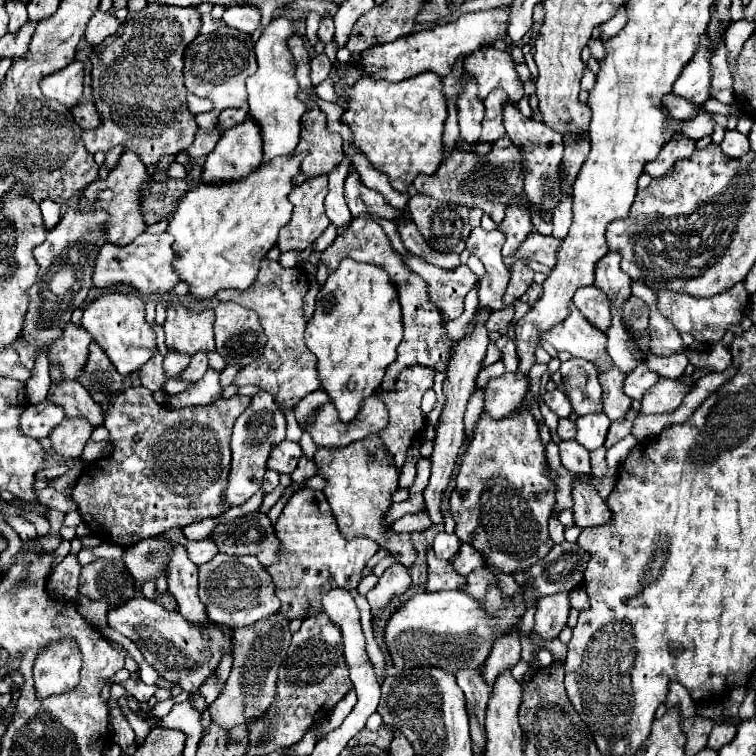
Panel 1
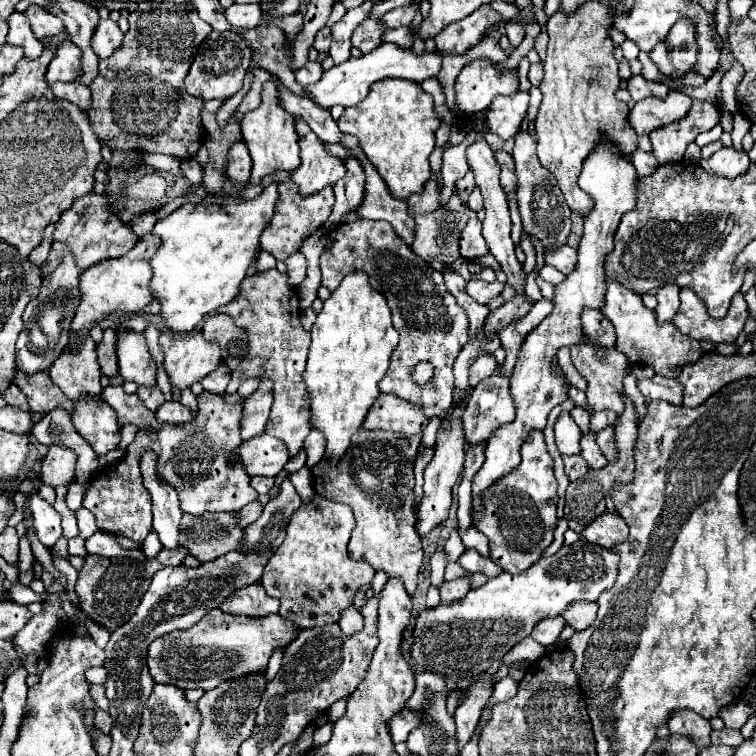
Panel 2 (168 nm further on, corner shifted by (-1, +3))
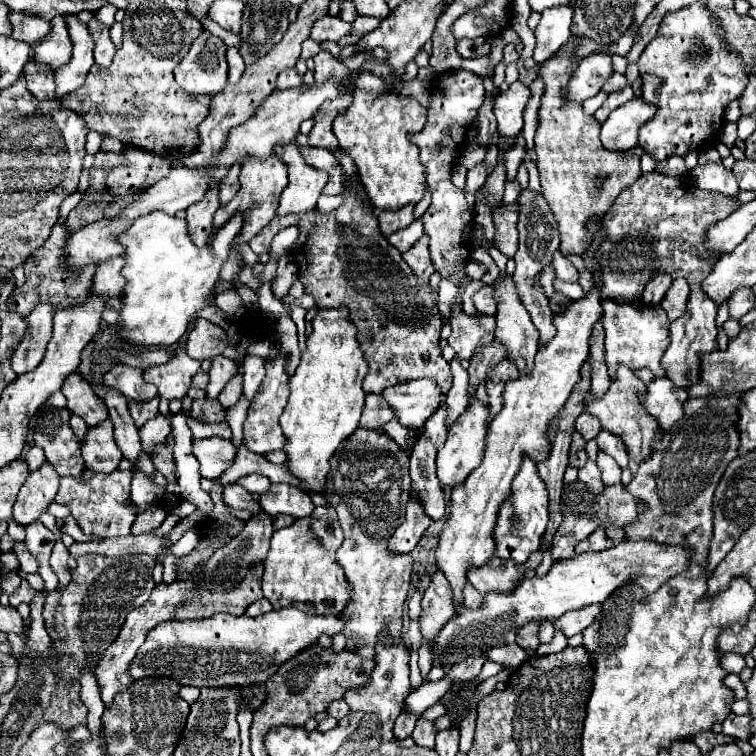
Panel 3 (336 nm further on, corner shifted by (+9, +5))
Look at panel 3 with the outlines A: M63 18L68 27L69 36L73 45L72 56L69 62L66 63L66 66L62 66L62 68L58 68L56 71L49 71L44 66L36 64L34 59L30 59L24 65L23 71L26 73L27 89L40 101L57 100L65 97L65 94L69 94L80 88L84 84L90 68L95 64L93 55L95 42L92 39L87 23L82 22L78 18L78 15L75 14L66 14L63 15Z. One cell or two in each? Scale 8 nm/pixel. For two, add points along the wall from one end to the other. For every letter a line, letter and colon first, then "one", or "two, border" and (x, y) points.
A: two, border (55, 71), (55, 94), (57, 98)

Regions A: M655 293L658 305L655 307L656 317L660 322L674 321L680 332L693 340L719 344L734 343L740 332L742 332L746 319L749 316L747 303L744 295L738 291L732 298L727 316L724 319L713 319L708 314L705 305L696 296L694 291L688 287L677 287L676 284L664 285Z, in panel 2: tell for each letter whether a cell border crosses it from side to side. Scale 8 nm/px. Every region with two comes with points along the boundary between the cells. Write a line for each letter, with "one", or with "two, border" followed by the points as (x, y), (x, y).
A: two, border (681, 287), (678, 293), (678, 309), (672, 318), (673, 320)

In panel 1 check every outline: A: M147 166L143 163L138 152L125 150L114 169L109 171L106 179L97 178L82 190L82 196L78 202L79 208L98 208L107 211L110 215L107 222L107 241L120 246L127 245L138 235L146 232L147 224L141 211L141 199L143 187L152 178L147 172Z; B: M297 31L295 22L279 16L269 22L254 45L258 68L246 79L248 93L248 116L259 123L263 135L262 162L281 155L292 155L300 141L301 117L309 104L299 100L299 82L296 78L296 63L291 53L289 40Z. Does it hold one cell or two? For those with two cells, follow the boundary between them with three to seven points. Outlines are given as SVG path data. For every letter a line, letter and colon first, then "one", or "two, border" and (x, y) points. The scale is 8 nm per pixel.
A: one
B: one

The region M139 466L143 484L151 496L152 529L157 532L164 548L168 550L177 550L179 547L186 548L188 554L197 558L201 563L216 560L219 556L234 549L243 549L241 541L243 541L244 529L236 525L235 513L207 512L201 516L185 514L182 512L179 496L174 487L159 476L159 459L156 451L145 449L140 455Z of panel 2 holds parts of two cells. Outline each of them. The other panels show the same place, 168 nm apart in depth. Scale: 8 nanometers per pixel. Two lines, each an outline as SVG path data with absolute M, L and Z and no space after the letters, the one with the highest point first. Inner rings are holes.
M145 449L140 455L139 466L143 484L151 496L152 529L157 532L164 548L177 550L180 519L183 516L178 493L168 481L159 476L156 451Z
M207 512L201 516L183 513L177 543L205 563L234 549L243 549L243 536L244 529L236 525L233 512Z

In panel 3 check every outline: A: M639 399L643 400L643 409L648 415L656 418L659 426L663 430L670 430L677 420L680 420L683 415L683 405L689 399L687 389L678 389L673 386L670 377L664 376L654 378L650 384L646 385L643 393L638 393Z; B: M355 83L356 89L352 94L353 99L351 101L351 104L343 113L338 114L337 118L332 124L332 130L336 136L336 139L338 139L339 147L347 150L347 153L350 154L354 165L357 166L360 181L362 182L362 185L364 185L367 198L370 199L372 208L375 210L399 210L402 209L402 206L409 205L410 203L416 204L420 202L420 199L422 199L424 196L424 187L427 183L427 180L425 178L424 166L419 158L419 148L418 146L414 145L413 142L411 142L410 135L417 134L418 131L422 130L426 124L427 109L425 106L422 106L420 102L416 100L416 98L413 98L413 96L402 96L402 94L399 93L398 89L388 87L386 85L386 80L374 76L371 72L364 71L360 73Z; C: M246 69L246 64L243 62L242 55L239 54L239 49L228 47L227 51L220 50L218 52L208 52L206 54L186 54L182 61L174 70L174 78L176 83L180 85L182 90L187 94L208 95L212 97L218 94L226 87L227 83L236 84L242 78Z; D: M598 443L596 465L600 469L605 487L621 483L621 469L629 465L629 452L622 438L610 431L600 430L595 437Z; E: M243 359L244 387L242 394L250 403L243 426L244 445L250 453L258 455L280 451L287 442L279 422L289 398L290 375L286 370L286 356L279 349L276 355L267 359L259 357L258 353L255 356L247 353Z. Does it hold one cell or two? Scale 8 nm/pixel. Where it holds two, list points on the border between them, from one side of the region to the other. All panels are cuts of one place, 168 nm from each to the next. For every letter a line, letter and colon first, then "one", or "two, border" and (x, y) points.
A: one
B: one
C: two, border (225, 51), (225, 60), (228, 66), (227, 79), (229, 82)
D: two, border (599, 450), (605, 451), (620, 469)
E: two, border (265, 359), (265, 375), (260, 388), (250, 403)

